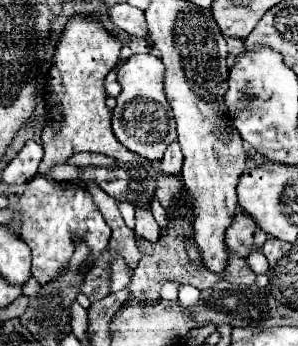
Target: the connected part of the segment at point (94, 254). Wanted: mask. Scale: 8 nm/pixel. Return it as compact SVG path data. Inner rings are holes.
M37 174L27 184L27 190L19 202L21 202L21 240L33 252L31 272L39 280L39 284L51 282L63 268L67 268L75 250L75 244L71 240L73 232L77 232L83 238L83 242L91 248L91 260L99 258L99 254L109 244L111 230L105 224L89 190L83 190L79 186L69 186L61 190L55 186L55 182Z

